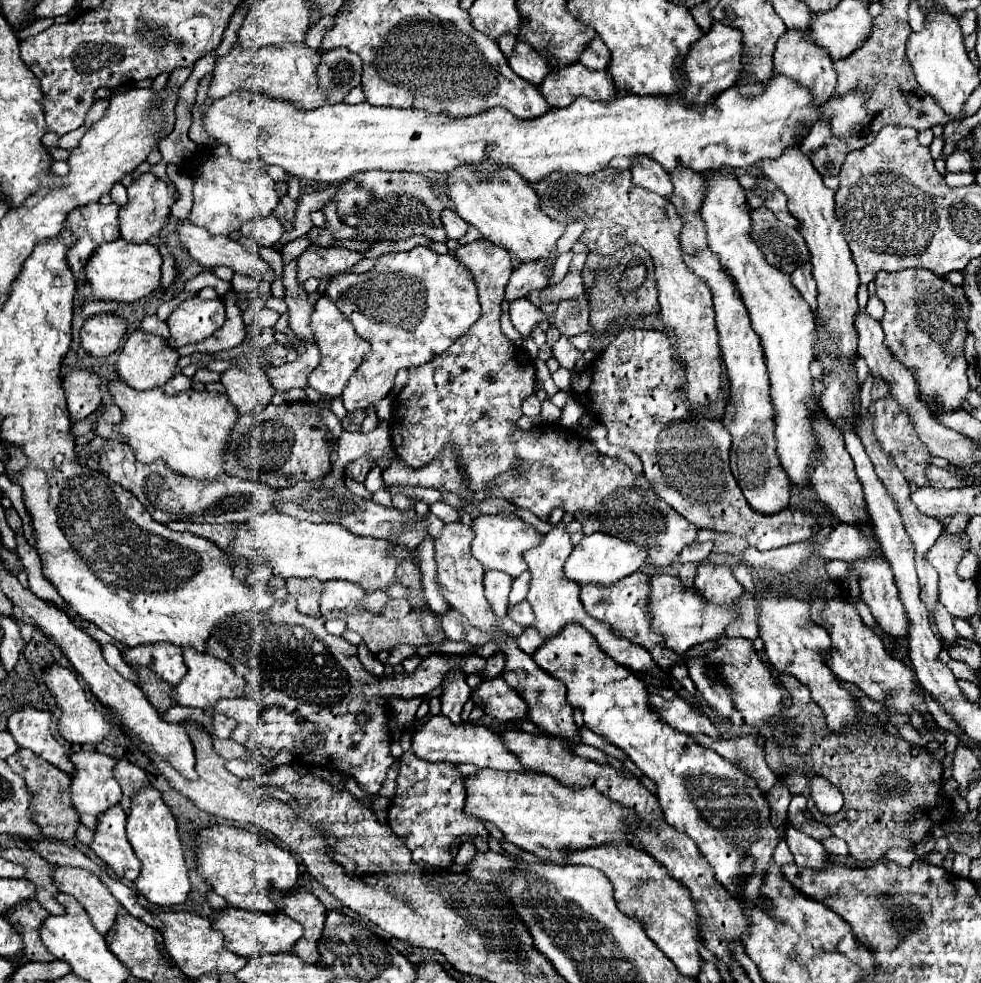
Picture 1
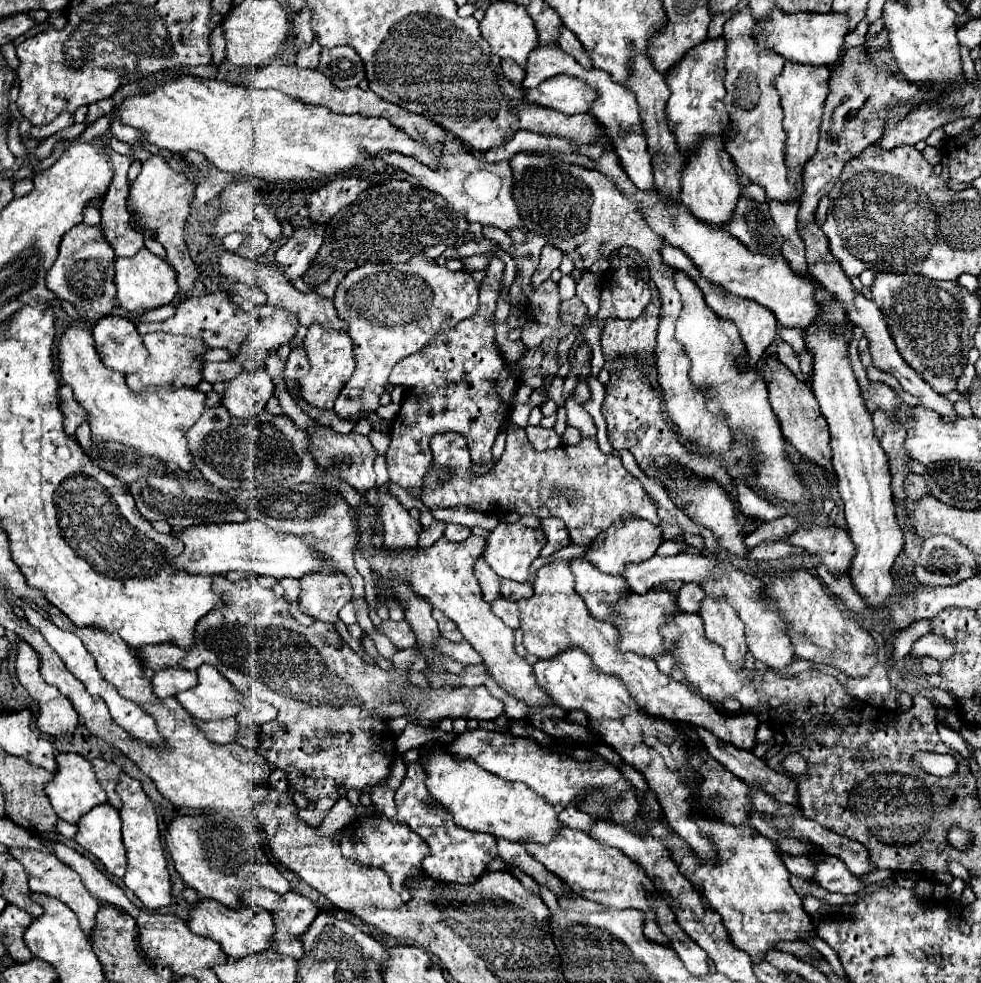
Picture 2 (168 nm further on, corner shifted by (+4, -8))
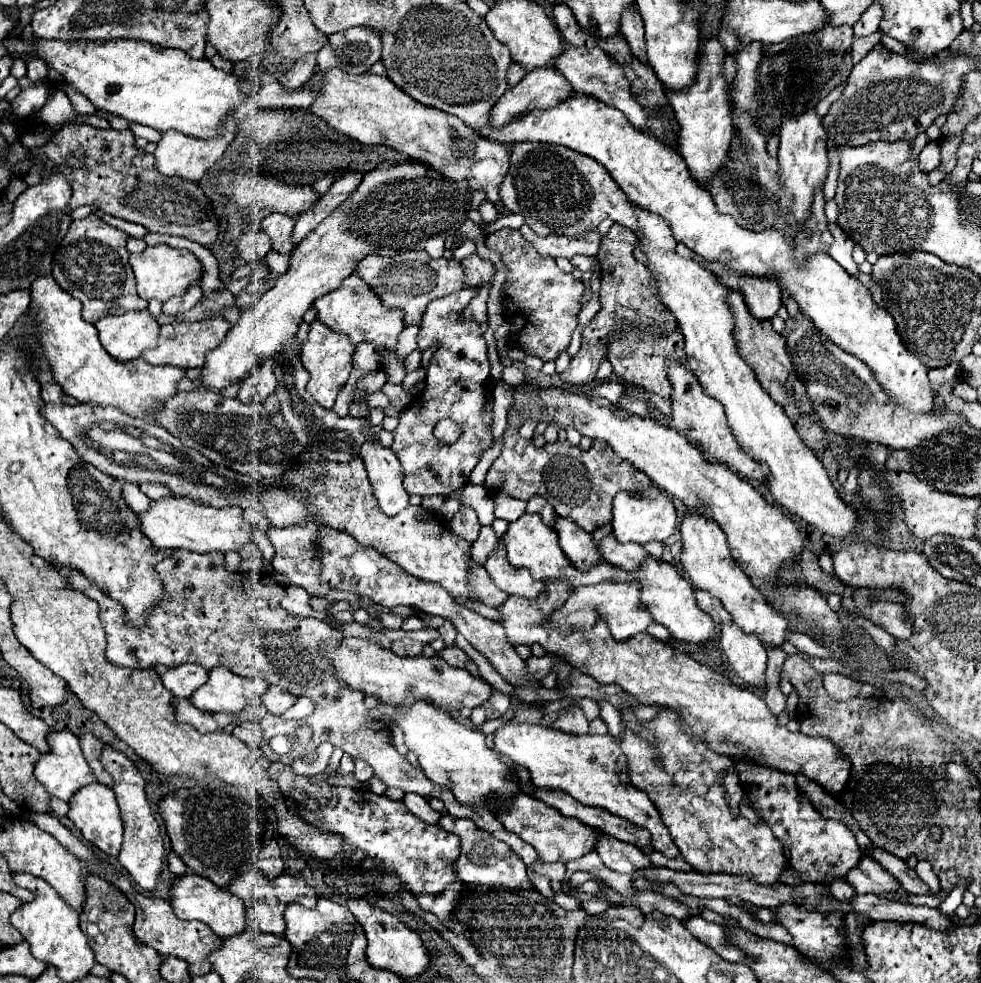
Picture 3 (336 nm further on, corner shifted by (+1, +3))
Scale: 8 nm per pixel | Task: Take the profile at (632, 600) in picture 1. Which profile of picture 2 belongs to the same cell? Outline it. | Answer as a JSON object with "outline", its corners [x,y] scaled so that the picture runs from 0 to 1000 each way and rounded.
{"outline":[[[580,569],[580,577],[586,585],[586,601],[596,611],[600,624],[611,632],[625,634],[625,630],[623,630],[625,613],[631,611],[633,607],[641,605],[641,599],[637,597],[637,591],[633,589],[633,585],[613,585],[613,581],[609,581],[609,577],[604,577],[604,573],[596,573],[596,569]]]}

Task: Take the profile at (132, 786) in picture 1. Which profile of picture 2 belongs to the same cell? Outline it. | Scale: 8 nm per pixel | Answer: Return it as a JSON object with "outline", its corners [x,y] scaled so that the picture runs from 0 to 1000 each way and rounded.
{"outline":[[[103,770],[99,772],[93,772],[93,778],[95,778],[95,784],[99,788],[99,795],[103,797],[103,801],[107,803],[109,807],[109,815],[117,821],[117,823],[123,823],[123,811],[117,807],[117,797],[119,797],[119,788],[123,786],[123,782],[117,778],[117,776],[111,776]]]}

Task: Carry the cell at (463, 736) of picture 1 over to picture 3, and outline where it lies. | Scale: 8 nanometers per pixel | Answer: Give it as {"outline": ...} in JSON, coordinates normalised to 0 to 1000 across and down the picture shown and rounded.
{"outline":[[[518,732],[504,745],[504,763],[516,767],[524,777],[534,779],[540,785],[542,798],[546,802],[573,804],[591,818],[618,822],[620,826],[659,842],[665,848],[665,861],[677,871],[689,873],[693,869],[683,852],[683,846],[675,838],[669,820],[654,804],[644,802],[638,783],[638,769],[622,747],[587,749],[561,739],[555,741]]]}

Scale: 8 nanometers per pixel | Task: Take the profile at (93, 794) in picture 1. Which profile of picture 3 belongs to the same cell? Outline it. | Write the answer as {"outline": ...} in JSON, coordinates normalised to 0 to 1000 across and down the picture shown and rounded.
{"outline":[[[51,745],[49,747],[49,757],[51,757],[53,765],[41,769],[41,773],[35,779],[35,789],[39,791],[39,796],[43,796],[47,800],[47,804],[53,810],[57,810],[57,812],[61,812],[65,816],[71,816],[71,812],[82,802],[98,796],[98,789],[94,787],[92,779],[88,777],[86,769],[84,769],[82,755],[80,755],[80,751],[73,745]]]}

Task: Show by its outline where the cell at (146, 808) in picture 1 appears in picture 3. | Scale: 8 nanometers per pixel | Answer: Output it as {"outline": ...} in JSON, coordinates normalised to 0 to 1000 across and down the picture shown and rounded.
{"outline":[[[106,759],[104,765],[104,777],[116,791],[114,804],[118,806],[118,814],[124,826],[124,836],[126,836],[126,859],[120,871],[120,877],[133,887],[133,891],[147,903],[147,905],[157,905],[161,891],[165,887],[165,875],[167,875],[167,859],[163,850],[163,840],[159,832],[155,830],[153,816],[149,812],[149,796],[139,783],[139,779],[122,765],[118,765],[114,759]]]}

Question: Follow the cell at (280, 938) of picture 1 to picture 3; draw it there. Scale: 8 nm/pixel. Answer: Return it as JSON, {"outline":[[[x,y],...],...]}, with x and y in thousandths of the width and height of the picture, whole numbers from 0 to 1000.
{"outline":[[[190,889],[177,895],[175,901],[175,922],[183,936],[202,936],[218,944],[224,954],[236,954],[253,946],[251,938],[251,920],[243,911],[232,905],[220,903],[212,893],[204,893],[202,889]]]}

